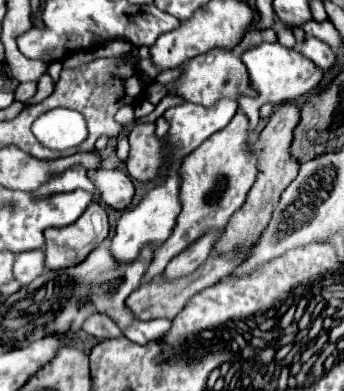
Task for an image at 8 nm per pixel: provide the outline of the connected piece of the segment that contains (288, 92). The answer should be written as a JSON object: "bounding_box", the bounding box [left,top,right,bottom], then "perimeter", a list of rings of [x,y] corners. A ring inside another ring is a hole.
{"bounding_box":[238,42,322,134],"perimeter":[[[280,42],[252,46],[252,48],[248,48],[248,50],[244,50],[240,54],[240,60],[244,62],[244,66],[248,70],[250,88],[256,92],[254,96],[248,96],[248,94],[238,96],[240,110],[249,119],[250,134],[253,134],[256,126],[260,124],[260,108],[262,108],[262,104],[266,104],[266,102],[274,102],[274,104],[292,102],[298,96],[308,94],[310,90],[314,90],[318,86],[320,78],[322,78],[320,68],[316,68],[308,58],[300,56],[300,52],[296,52],[294,48],[286,48]]]}

